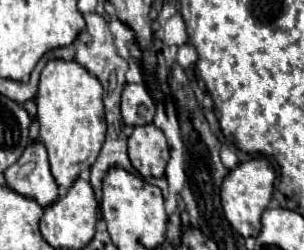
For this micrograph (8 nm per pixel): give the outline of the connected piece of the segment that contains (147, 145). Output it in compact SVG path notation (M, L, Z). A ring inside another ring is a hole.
M153 123L135 127L129 137L129 159L145 179L163 177L169 161L169 145L163 131Z

